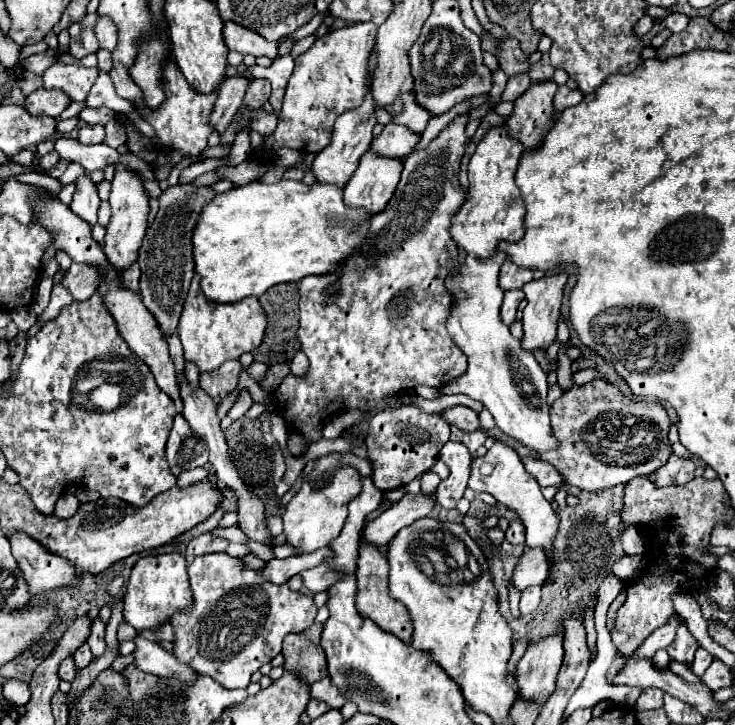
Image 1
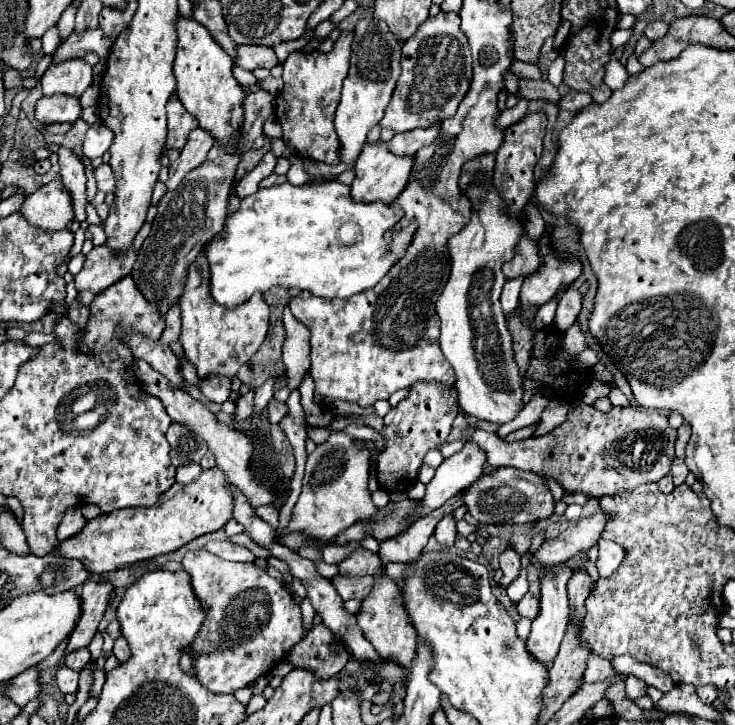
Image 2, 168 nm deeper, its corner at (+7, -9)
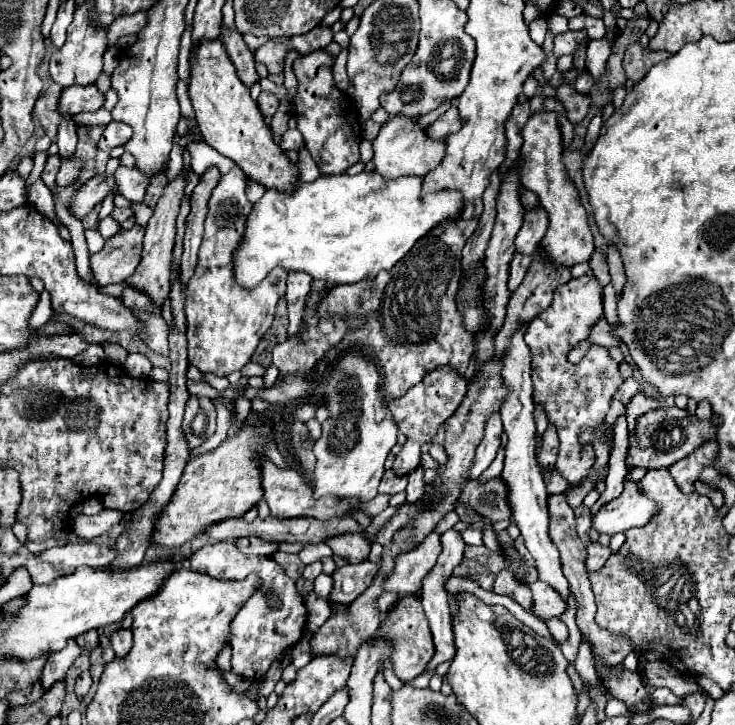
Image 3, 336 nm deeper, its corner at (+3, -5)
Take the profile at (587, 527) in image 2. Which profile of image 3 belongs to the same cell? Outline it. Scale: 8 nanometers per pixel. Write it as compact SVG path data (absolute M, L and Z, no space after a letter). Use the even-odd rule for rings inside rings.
M629 480L623 494L605 504L597 516L593 516L593 526L599 530L599 534L607 532L613 536L617 532L649 524L655 514L659 514L657 502L639 494L635 482Z

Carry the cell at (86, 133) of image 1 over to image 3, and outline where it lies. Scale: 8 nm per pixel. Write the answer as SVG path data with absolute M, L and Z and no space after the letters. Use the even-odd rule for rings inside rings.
M109 122L99 140L99 150L111 152L115 146L123 146L133 136L133 130L123 122Z

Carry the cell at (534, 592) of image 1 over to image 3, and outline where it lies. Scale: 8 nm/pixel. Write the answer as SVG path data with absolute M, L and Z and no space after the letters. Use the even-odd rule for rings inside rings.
M537 580L529 588L531 588L531 594L533 594L533 612L539 618L561 616L563 610L567 608L561 594L557 594L557 590L553 590L551 586L545 586L545 582Z

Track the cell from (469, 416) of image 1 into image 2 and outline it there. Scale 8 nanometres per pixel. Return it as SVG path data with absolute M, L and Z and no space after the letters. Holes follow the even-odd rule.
M573 404L567 420L543 436L507 442L485 430L473 430L471 434L471 442L477 442L477 446L485 450L487 466L513 466L553 478L567 494L581 492L593 498L633 490L669 474L669 466L675 458L675 438L677 432L667 424L665 414L645 412L633 406L613 406L609 412L599 412L587 404Z

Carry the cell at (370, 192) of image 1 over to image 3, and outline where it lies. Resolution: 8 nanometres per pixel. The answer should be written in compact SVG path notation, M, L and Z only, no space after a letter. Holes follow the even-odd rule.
M391 116L383 126L379 136L373 140L373 162L375 162L375 172L379 172L383 178L399 178L399 176L425 176L431 172L445 156L445 142L443 140L433 140L425 134L425 128L419 126L419 118L405 118L401 116Z

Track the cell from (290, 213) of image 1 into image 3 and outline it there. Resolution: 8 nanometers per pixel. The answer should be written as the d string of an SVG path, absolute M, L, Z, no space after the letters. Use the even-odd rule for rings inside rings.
M361 172L357 176L319 176L315 182L299 182L293 194L267 190L253 206L247 218L247 232L235 252L235 276L245 288L257 286L275 266L285 270L303 270L313 278L329 280L331 284L355 284L365 278L373 280L381 270L391 270L433 226L453 222L461 216L463 194L459 190L437 190L421 198L423 178L401 176L381 178L377 172Z

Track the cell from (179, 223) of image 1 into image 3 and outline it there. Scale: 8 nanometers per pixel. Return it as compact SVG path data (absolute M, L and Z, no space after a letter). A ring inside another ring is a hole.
M271 92L259 94L259 110L263 116L273 116L277 108L279 108L279 100L275 94L271 94Z

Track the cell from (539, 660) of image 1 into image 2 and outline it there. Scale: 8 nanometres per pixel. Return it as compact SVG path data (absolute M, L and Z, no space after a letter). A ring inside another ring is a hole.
M557 566L557 568L541 568L543 576L541 576L541 608L537 618L531 624L531 634L527 638L527 650L531 652L533 658L537 658L541 664L551 666L557 652L559 652L559 644L565 636L565 628L569 622L569 600L567 600L567 582L571 578L571 570L565 566Z

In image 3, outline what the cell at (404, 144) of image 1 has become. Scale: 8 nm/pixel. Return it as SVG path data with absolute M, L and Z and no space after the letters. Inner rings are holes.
M453 104L453 106L449 108L449 112L445 112L437 122L429 124L429 130L427 130L427 132L429 132L431 138L445 138L445 136L461 130L461 126L463 126L461 116L459 116L459 112L457 112L457 106Z

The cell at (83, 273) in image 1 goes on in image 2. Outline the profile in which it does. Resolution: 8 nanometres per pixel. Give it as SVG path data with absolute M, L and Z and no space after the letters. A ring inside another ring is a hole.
M143 224L137 238L135 238L135 246L125 252L123 256L121 254L113 254L109 252L107 246L97 246L93 248L89 254L87 254L87 260L81 268L81 272L73 278L75 282L75 288L81 292L81 290L91 290L95 294L103 292L105 288L109 288L111 284L119 282L123 276L127 276L135 264L135 250L141 248L143 240L147 238L147 234L151 232L151 224Z

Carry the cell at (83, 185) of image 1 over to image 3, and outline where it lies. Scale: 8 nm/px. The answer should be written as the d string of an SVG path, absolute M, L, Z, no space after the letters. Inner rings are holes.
M63 114L59 128L57 128L57 146L61 158L71 158L75 154L77 146L77 124L73 122L73 116Z

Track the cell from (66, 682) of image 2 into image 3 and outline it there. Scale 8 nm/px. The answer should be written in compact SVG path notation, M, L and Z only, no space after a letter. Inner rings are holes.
M83 672L83 674L79 676L77 684L75 684L75 694L77 694L77 696L85 696L85 694L89 692L91 684L93 684L93 678L91 678L91 674L89 674L89 672Z

